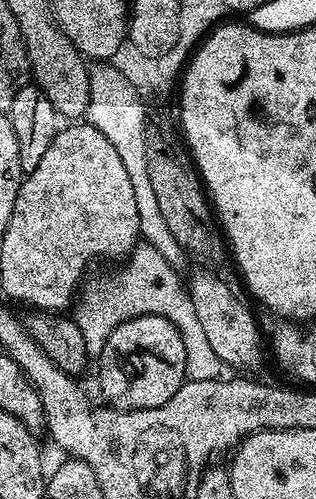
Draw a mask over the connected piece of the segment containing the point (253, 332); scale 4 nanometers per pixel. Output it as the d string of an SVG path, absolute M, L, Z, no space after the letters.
M199 267L194 271L196 273L192 275L191 282L186 282L185 288L217 359L230 368L231 365L235 369L257 368L263 361L263 353L265 357L265 341L256 314L247 310L246 303L215 274L218 272L207 267Z

